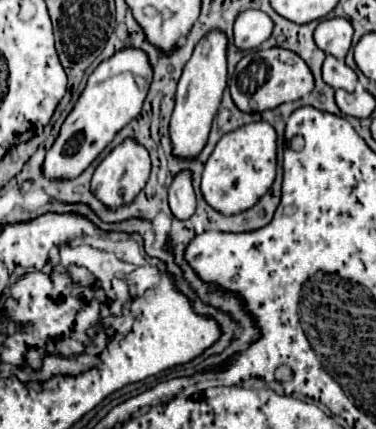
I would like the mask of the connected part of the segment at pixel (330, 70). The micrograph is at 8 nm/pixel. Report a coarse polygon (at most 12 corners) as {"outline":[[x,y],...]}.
{"outline":[[326,58],[322,76],[328,84],[354,90],[354,72]]}

